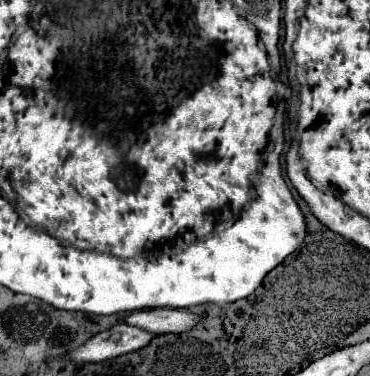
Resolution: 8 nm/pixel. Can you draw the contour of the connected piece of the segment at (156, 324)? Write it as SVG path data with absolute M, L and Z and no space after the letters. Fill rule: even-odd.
M142 310L142 312L132 312L118 322L126 322L130 326L138 326L146 332L154 334L168 334L168 332L184 332L190 330L196 324L198 316L182 312L182 310Z

